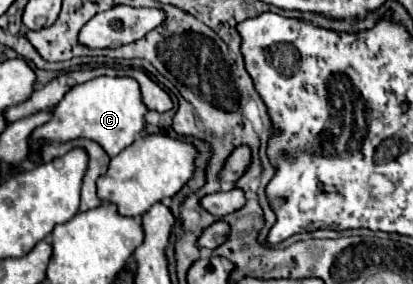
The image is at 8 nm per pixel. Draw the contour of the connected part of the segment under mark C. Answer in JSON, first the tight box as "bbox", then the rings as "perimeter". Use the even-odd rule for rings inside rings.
{"bbox":[30,77,146,157],"perimeter":[[[96,77],[78,87],[72,87],[62,101],[52,109],[52,119],[34,129],[30,139],[34,141],[72,141],[72,139],[92,139],[110,157],[126,149],[136,135],[144,129],[146,105],[140,99],[140,87],[132,77]]]}

